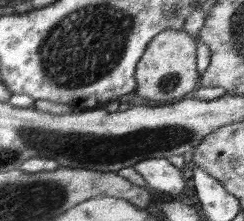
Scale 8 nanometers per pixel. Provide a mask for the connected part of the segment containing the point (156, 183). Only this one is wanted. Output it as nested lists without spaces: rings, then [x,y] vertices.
[[[149,158],[137,162],[134,170],[157,191],[178,196],[184,190],[184,178],[179,168],[172,165],[167,158]]]

